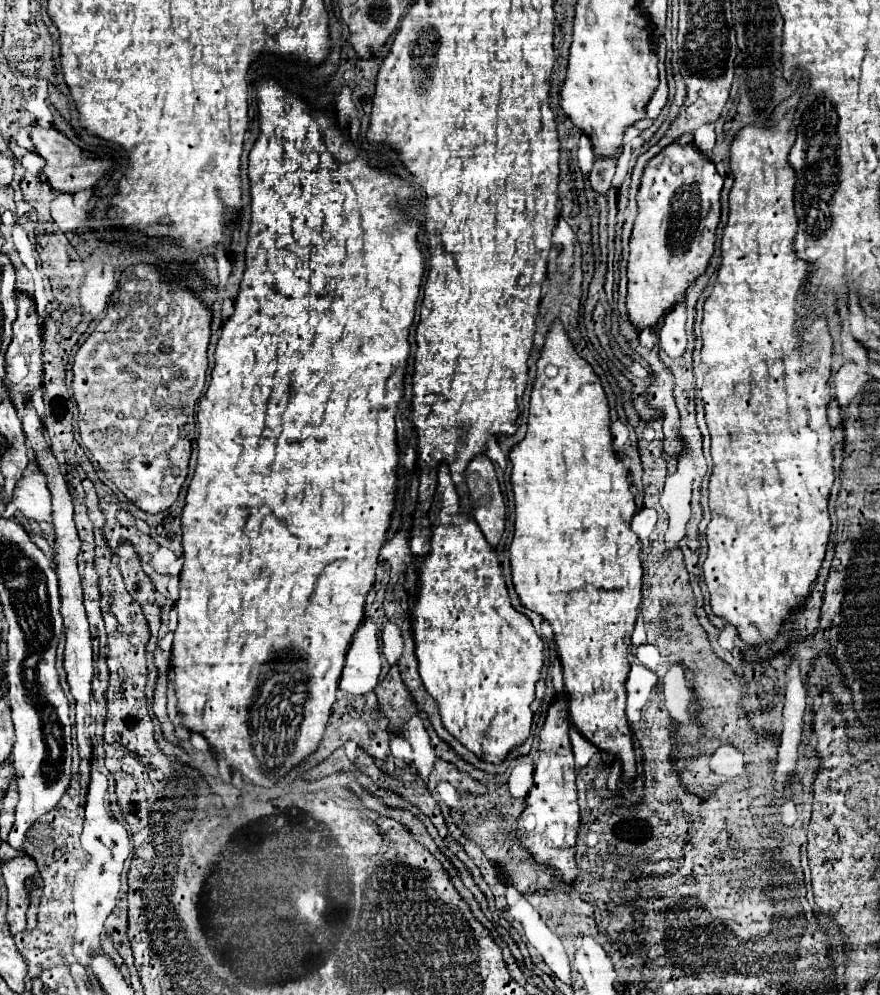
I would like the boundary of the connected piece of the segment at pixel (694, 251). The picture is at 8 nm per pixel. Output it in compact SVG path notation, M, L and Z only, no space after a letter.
M674 141L666 145L658 155L654 155L642 171L642 183L636 195L638 215L634 221L630 237L630 257L628 257L628 317L636 329L654 325L670 307L674 307L692 281L706 269L716 241L716 227L720 223L720 191L722 177L716 171L712 159L696 149L694 143L682 145Z

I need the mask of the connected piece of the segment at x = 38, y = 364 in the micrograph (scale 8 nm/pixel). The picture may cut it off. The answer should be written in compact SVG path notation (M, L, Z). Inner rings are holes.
M16 293L16 305L18 305L18 317L12 325L14 335L12 335L12 343L6 351L6 383L4 385L10 391L10 399L14 403L22 403L40 385L40 375L42 375L42 329L40 329L40 315L36 311L34 299L28 293Z

